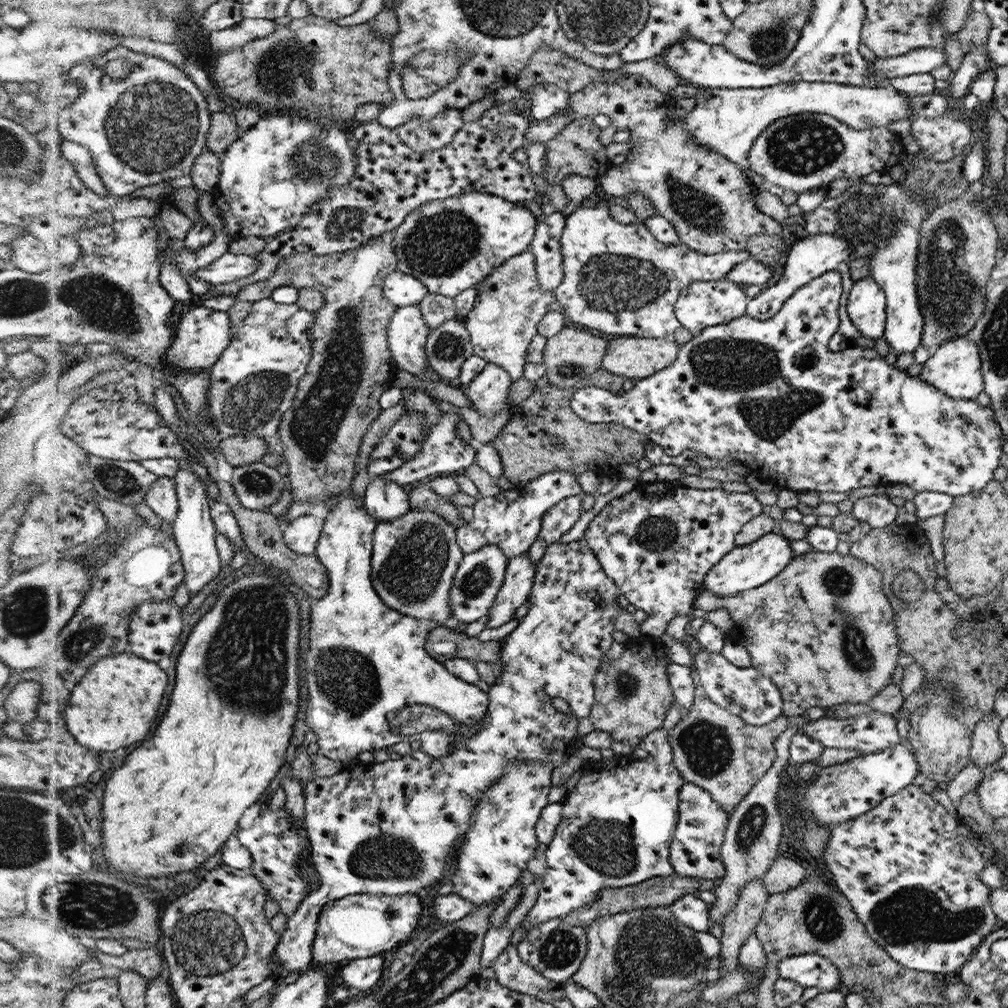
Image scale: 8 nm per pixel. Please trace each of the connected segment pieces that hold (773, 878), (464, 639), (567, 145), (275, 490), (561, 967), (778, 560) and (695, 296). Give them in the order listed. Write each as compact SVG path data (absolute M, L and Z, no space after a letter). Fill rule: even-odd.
M781 857L763 877L763 885L770 895L784 893L803 883L806 876L806 869L798 861Z
M440 626L428 634L425 649L430 656L441 657L444 661L448 658L466 658L473 662L483 660L484 662L496 663L499 660L502 645L503 640L480 641L477 637L470 638L460 631L457 632L445 626Z
M578 117L568 123L553 138L548 140L546 146L546 160L549 162L544 167L547 182L550 184L561 184L568 175L588 177L599 182L599 178L606 174L612 166L606 156L606 147L600 142L601 129L594 125L591 117Z
M262 461L234 467L231 480L243 505L259 511L268 511L289 485L288 475L282 475L280 468L267 466Z
M563 918L532 925L525 932L527 936L520 941L517 950L521 962L542 974L548 981L564 984L570 981L580 970L587 956L587 933L584 927L572 926Z
M771 532L761 536L756 542L736 546L708 572L703 590L716 596L736 596L746 590L766 585L774 577L778 577L794 560L795 555L790 548L790 540L781 533Z
M720 279L708 282L693 282L681 290L678 304L675 305L676 315L681 326L690 331L699 332L747 314L750 298L743 286L736 282Z

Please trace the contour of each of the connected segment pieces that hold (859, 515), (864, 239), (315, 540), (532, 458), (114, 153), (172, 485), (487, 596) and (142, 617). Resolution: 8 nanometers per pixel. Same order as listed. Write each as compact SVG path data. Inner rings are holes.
M886 495L866 496L855 501L852 513L858 520L868 522L871 528L884 528L894 523L898 510Z
M858 179L850 185L847 191L834 198L825 198L824 202L815 208L808 216L803 217L804 226L810 235L834 233L847 238L853 246L853 254L858 257L866 257L871 260L870 277L879 283L886 292L888 313L885 341L890 344L890 349L897 355L903 352L913 352L920 346L920 338L923 338L922 324L924 314L920 305L920 294L918 291L918 248L919 230L926 216L931 216L932 207L929 207L921 198L911 196L904 191L896 182L892 185L878 185L870 183L859 183Z
M304 515L295 518L286 528L285 539L297 555L312 555L318 548L325 518Z
M549 385L547 387L544 387L542 389L535 389L534 393L532 394L532 396L528 396L527 400L522 401L521 405L513 405L512 408L510 408L510 412L512 414L512 416L510 416L510 420L508 420L508 424L506 424L506 426L504 426L504 428L502 428L502 432L498 433L498 436L496 436L496 438L494 438L493 441L491 441L491 445L498 451L498 454L500 455L502 464L503 464L503 475L508 478L508 480L510 480L510 482L512 482L516 487L521 487L521 486L525 486L528 483L531 482L531 480L534 480L535 478L538 478L539 476L542 476L543 474L546 474L548 472L552 472L554 470L560 470L562 472L569 472L570 474L573 474L576 478L578 478L580 476L580 474L582 474L582 472L586 472L586 470L593 470L595 473L600 474L601 476L609 476L610 474L618 474L620 472L620 468L623 465L637 465L638 464L638 460L640 460L641 458L645 457L645 448L647 444L651 443L651 440L646 437L646 436L642 436L642 434L638 434L638 432L635 432L635 430L630 430L630 428L626 428L626 426L622 426L622 424L616 424L616 422L612 422L612 423L602 423L602 424L594 424L594 423L589 423L586 422L585 420L582 420L579 416L577 416L572 410L571 410L571 406L569 404L569 402L571 402L571 397L572 397L572 392L570 392L570 390L562 390L562 389L558 389L557 387L554 387L552 385ZM560 412L560 418L561 418L561 422L558 422L558 424L556 424L556 413ZM540 413L546 413L546 414L550 414L550 418L552 418L552 420L554 420L554 424L556 424L556 426L560 426L560 428L558 428L558 430L556 430L556 428L552 428L552 430L540 430ZM558 437L561 438L562 441L562 445L553 445L554 442L552 442L552 440L554 440L554 438Z
M120 45L114 50L105 52L96 60L75 66L75 68L68 73L67 78L86 82L84 85L84 93L76 101L74 106L57 110L59 128L54 133L53 140L74 141L87 146L90 152L92 152L95 165L98 167L99 173L112 195L128 196L129 194L134 194L136 190L146 188L146 186L152 186L152 184L160 184L160 182L170 180L185 182L192 178L196 161L208 150L209 134L211 133L211 126L213 125L213 114L210 114L210 110L208 110L210 104L208 104L204 92L198 88L196 82L194 82L186 72L182 71L180 67L176 67L168 59L160 58L156 55L140 54L135 50L130 50Z
M162 476L148 493L147 504L167 522L175 523L181 511L177 479Z
M486 543L477 551L468 552L463 564L455 574L454 584L451 588L451 610L453 617L463 625L474 622L484 615L489 614L491 606L503 585L508 558L503 550L495 544Z
M172 600L148 601L135 610L131 625L130 652L152 660L152 662L162 662L162 660L168 660L174 654L174 650L180 642L180 632L184 630L184 626L182 626L182 609Z

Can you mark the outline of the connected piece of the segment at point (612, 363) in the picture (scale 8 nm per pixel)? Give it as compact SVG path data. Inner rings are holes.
M620 337L610 339L611 345L603 361L604 370L625 379L642 380L672 365L678 353L678 342L672 338Z

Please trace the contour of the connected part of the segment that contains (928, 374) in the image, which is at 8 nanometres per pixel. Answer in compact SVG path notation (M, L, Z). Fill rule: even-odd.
M960 336L933 349L931 358L922 366L919 378L931 386L939 388L952 399L975 400L984 392L983 374L980 374L980 355L978 344L970 336Z

